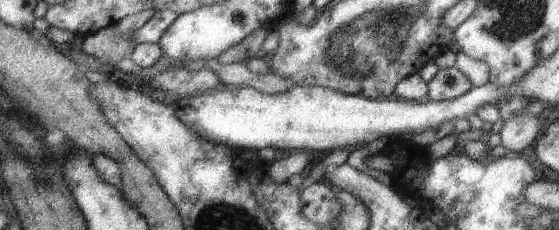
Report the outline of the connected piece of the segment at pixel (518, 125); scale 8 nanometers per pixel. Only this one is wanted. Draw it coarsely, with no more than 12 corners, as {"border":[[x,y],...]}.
{"border":[[533,115],[504,120],[501,145],[509,155],[534,143],[542,122]]}

